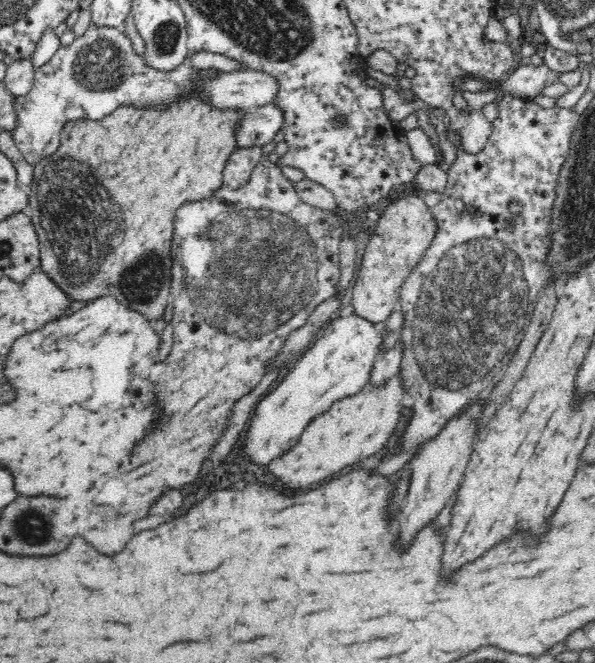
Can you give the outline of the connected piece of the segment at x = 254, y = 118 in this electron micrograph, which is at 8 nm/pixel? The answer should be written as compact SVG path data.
M270 103L242 114L241 120L234 124L236 148L264 146L272 141L284 123L283 112Z

